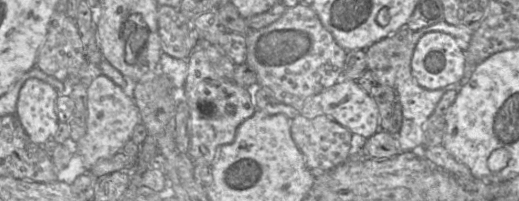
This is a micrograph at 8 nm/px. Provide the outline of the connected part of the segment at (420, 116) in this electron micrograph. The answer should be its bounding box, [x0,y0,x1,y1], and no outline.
[395,21,469,157]

